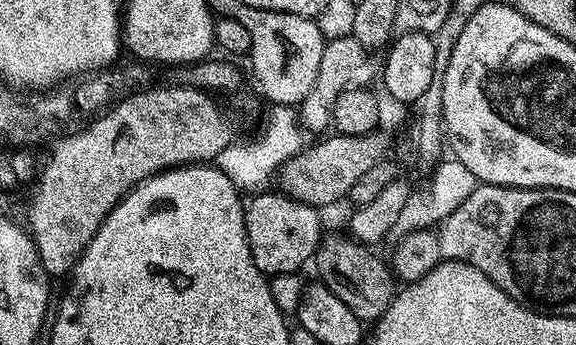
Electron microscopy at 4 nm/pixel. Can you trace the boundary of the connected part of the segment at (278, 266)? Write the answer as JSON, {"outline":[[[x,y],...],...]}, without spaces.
{"outline":[[[283,193],[276,195],[256,195],[247,204],[245,219],[247,221],[248,240],[252,245],[252,255],[258,266],[268,273],[276,275],[299,272],[300,266],[316,251],[316,246],[322,243],[322,228],[320,226],[320,212],[310,203],[303,203],[298,199]]]}

